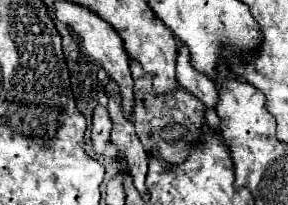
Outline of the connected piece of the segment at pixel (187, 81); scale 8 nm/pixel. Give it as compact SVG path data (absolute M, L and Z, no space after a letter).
M180 46L178 62L176 62L176 76L178 76L178 86L182 86L192 96L196 96L206 108L216 106L218 90L214 88L214 82L208 76L204 76L202 72L192 68L186 46Z

